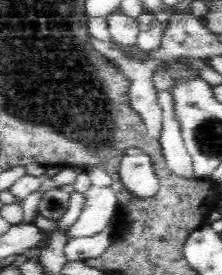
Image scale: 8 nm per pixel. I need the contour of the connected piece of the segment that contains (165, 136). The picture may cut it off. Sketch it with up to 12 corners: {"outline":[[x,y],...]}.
{"outline":[[157,90],[163,111],[158,138],[165,162],[176,175],[195,178],[175,118],[174,98]]}

